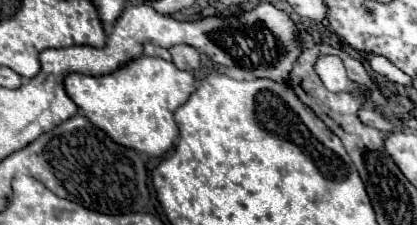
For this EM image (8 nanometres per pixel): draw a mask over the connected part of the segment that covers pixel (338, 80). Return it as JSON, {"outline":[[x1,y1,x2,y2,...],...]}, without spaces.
{"outline":[[336,55,318,57,314,63,314,71,318,73,318,77,322,79,322,83,326,85,328,91,358,93,358,87,346,77,346,69,344,69,344,63,340,57,336,57]]}

